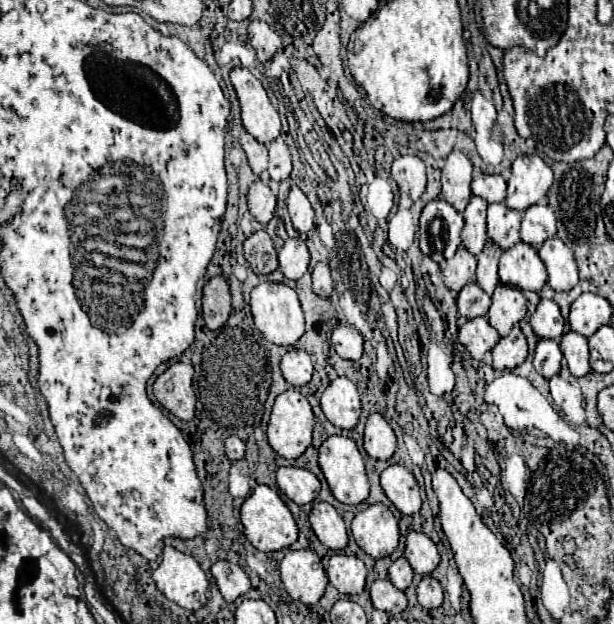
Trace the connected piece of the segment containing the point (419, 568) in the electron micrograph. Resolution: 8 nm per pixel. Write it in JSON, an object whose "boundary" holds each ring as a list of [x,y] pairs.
{"boundary":[[[410,531],[406,537],[404,557],[408,559],[410,567],[418,575],[432,573],[440,563],[440,553],[438,553],[436,545],[432,543],[432,539],[426,537],[424,533],[416,533],[416,531]]]}

